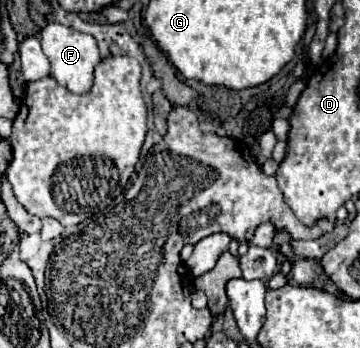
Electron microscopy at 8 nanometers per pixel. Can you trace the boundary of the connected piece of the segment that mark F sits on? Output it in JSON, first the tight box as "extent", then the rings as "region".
{"extent":[40,21,100,93],"region":[[[50,21],[42,31],[40,31],[40,43],[42,49],[50,61],[50,77],[54,77],[62,87],[70,89],[72,93],[88,93],[92,87],[92,73],[96,63],[100,61],[100,53],[98,53],[98,45],[94,41],[94,37],[74,31],[70,27],[64,27],[56,21]]]}

